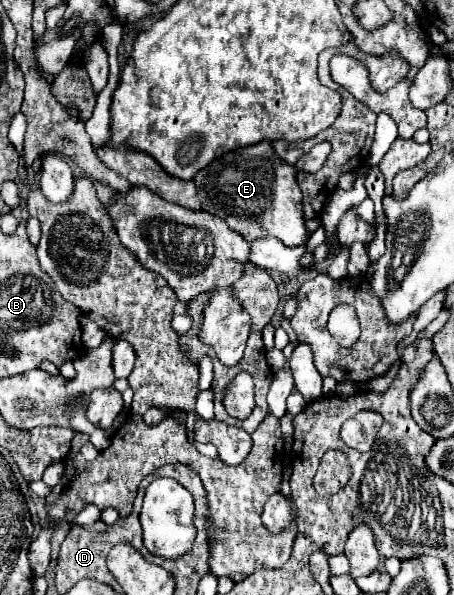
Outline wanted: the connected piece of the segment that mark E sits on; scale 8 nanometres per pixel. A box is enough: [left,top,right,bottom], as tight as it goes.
[194,140,308,248]

